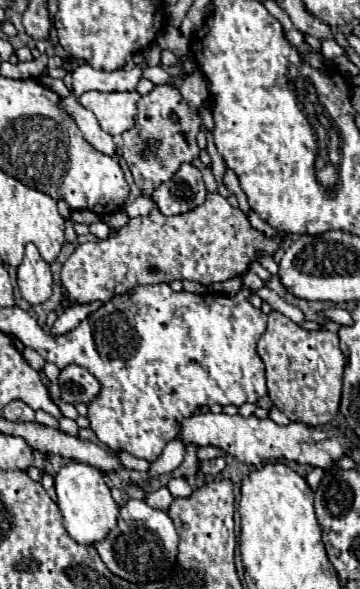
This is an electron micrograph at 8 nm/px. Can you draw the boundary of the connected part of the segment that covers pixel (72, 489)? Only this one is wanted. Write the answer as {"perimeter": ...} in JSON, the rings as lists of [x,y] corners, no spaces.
{"perimeter":[[[69,462],[65,464],[55,476],[55,490],[57,490],[57,506],[63,514],[65,528],[73,540],[79,544],[95,544],[103,540],[109,530],[117,524],[119,508],[111,498],[109,486],[103,482],[103,474],[83,462]]]}

